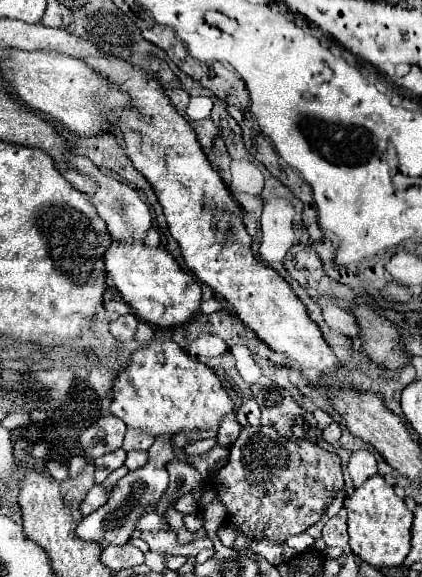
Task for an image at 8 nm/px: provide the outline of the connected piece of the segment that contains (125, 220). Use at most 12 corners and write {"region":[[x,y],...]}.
{"region":[[87,157],[69,167],[99,179],[91,195],[113,241],[143,243],[151,213],[133,187]]}

